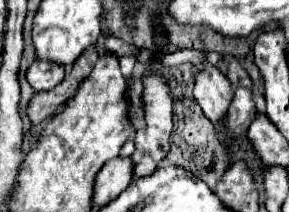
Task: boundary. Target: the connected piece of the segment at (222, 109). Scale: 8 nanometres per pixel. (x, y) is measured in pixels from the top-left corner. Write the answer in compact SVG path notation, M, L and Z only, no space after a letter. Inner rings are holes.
M217 67L199 71L195 77L195 99L201 105L205 117L213 125L219 125L225 119L233 99L229 79Z

